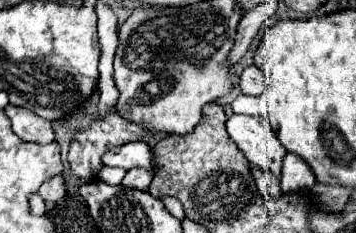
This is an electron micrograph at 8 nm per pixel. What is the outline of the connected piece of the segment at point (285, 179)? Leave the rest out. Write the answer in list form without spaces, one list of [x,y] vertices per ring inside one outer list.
[[[287,153],[283,159],[281,169],[281,189],[287,191],[299,191],[299,189],[311,189],[315,183],[315,177],[311,175],[311,167],[295,157],[295,153]]]

